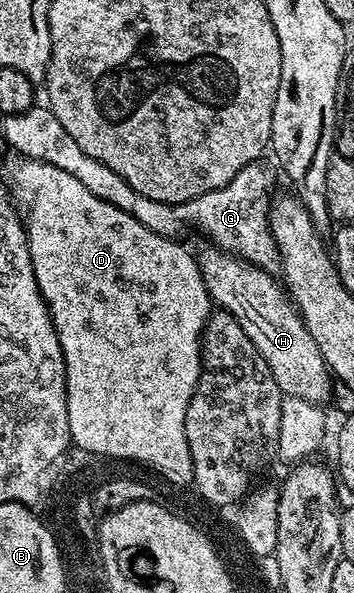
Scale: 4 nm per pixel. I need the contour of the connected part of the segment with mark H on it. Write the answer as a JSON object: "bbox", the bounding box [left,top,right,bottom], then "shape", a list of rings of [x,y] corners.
{"bbox":[196,244,332,404],"shape":[[[212,244],[207,247],[201,253],[198,252],[196,257],[211,301],[217,307],[227,310],[240,324],[240,328],[244,328],[244,332],[248,332],[248,340],[252,340],[252,344],[256,344],[260,356],[264,356],[264,360],[283,395],[287,398],[299,398],[319,404],[329,403],[332,387],[330,367],[326,365],[320,348],[316,348],[316,340],[312,340],[308,328],[302,323],[302,315],[292,305],[281,283],[241,255],[225,251]]]}

